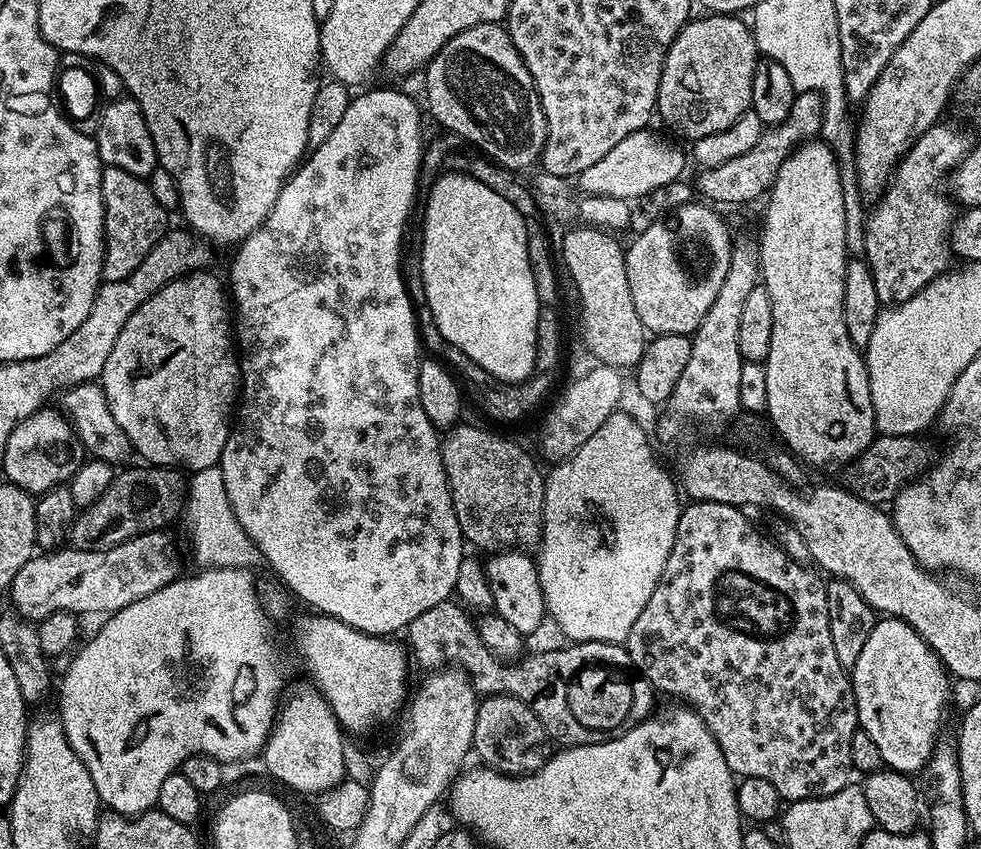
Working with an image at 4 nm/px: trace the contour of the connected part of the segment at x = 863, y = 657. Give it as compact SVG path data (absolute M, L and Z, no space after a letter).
M880 618L850 669L850 679L859 727L878 745L885 765L894 772L923 773L948 708L950 676L936 651L905 620Z

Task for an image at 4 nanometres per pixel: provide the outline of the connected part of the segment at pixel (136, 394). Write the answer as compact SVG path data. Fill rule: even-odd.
M201 270L179 280L172 280L158 290L122 326L106 366L98 381L106 394L110 414L126 434L129 445L152 466L177 470L214 468L226 446L226 438L234 423L238 393L242 388L240 361L234 347L234 320L230 315L230 296L223 279Z

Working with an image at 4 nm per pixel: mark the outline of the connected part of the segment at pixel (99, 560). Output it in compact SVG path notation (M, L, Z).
M163 531L143 532L106 550L78 550L61 546L44 550L14 575L10 587L15 614L39 622L55 612L111 614L173 584L181 575L176 548Z

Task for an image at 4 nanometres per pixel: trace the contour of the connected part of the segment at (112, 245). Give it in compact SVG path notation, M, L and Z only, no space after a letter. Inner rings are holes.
M105 167L101 174L101 190L102 206L105 207L103 279L118 282L134 274L134 270L142 266L142 258L146 258L169 231L170 212L154 198L154 190L150 190L145 177L126 174L126 170Z

